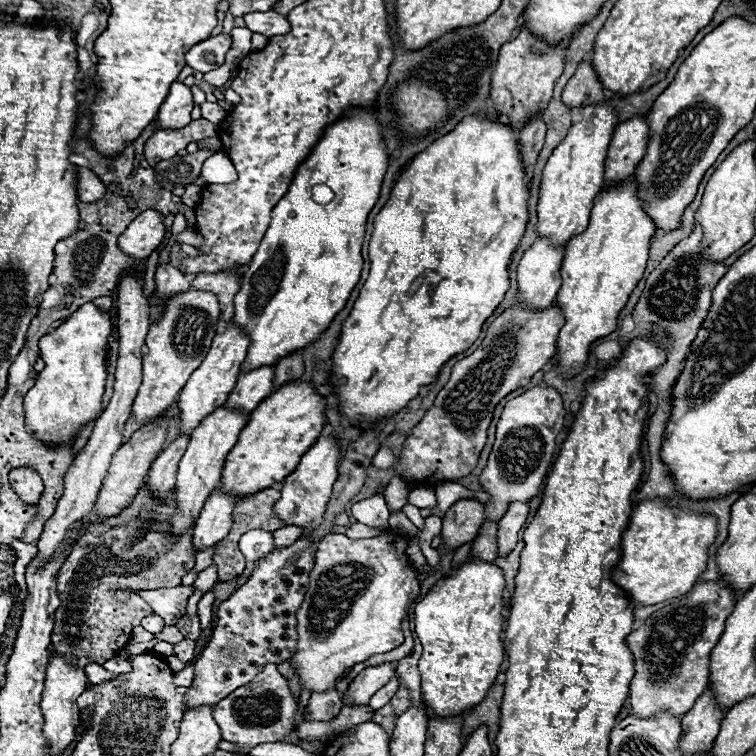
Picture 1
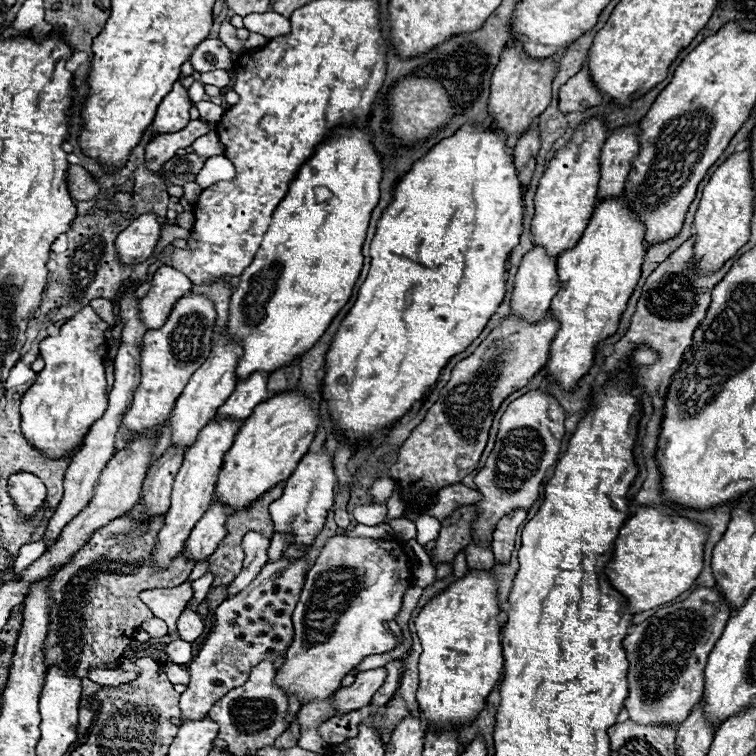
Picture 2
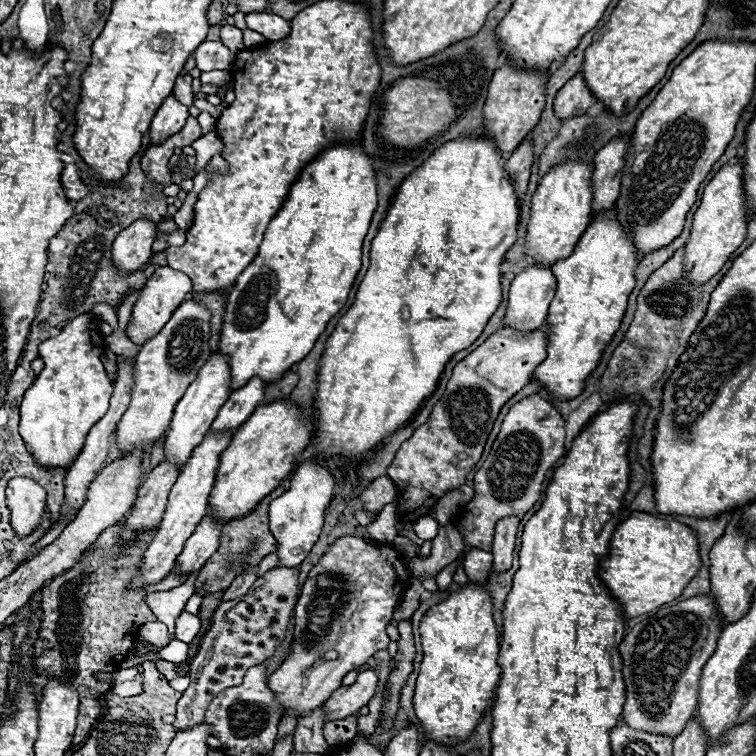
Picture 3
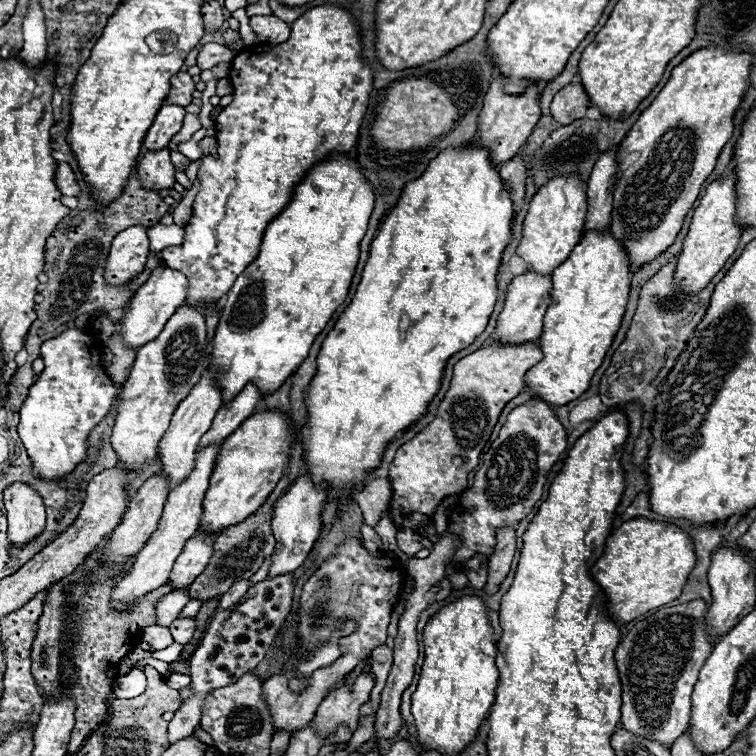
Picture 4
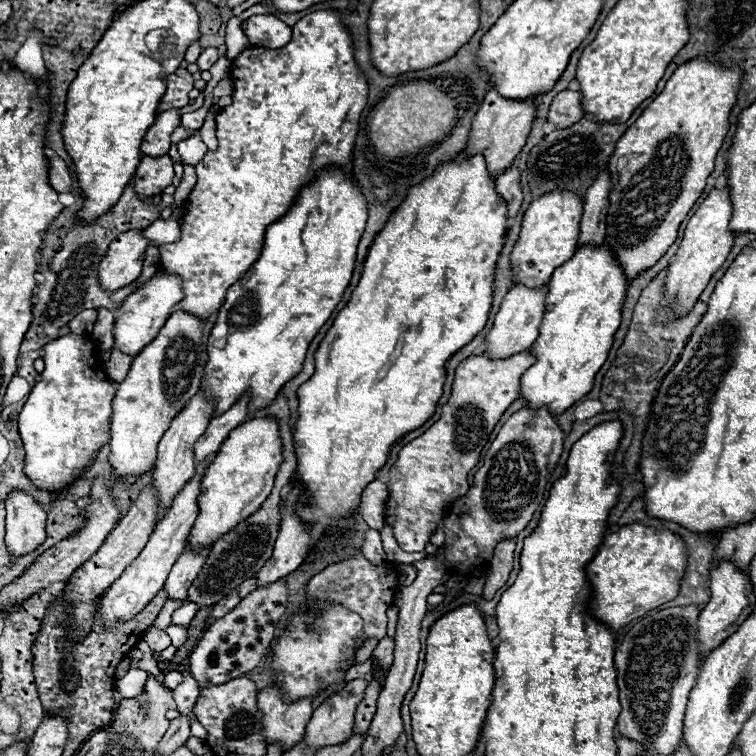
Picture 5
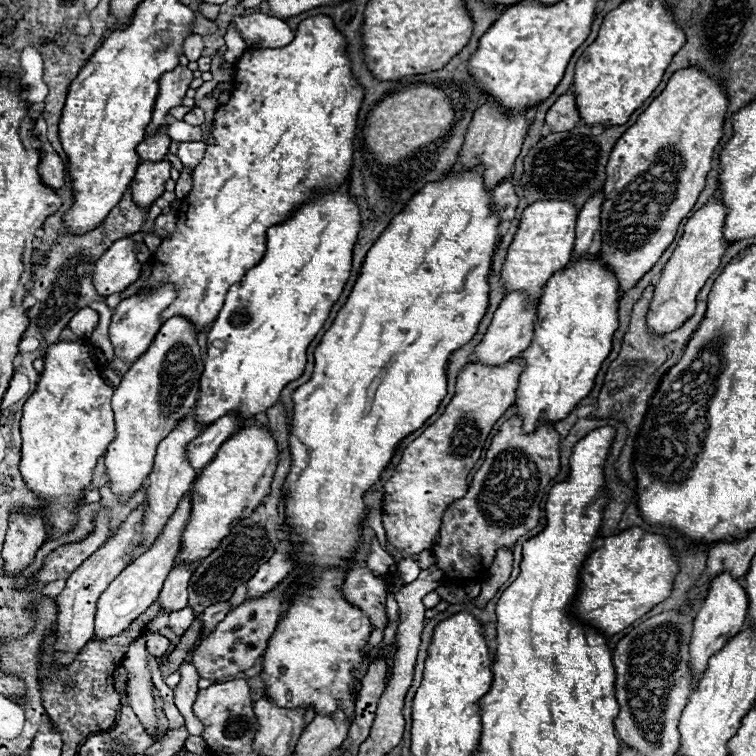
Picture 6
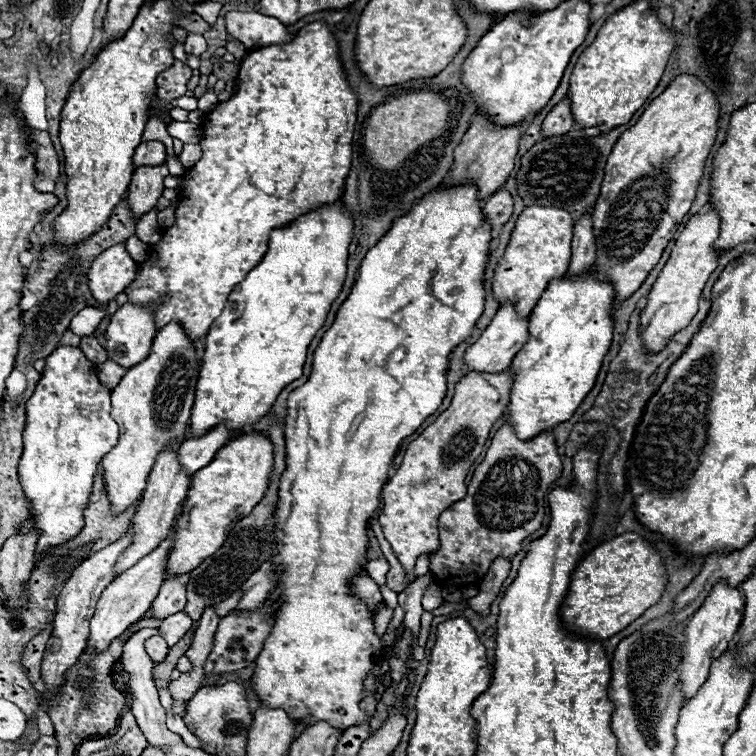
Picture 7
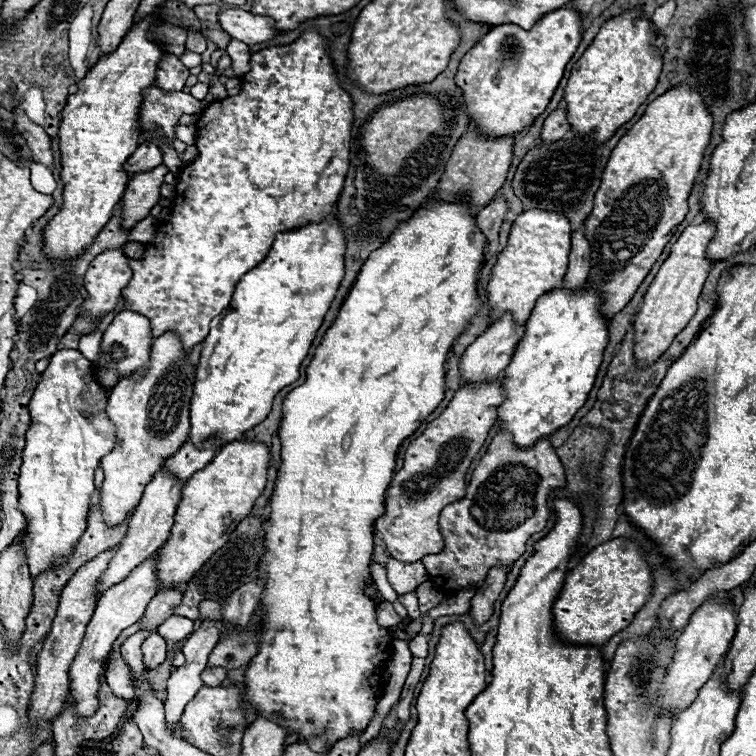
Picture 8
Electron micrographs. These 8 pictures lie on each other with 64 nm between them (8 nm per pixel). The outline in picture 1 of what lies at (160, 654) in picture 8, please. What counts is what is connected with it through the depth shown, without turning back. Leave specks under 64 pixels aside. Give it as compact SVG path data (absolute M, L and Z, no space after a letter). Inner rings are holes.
M150 614L150 616L146 616L146 618L142 620L142 626L144 626L150 634L158 634L158 632L162 632L162 628L164 628L164 620L162 620L158 614Z

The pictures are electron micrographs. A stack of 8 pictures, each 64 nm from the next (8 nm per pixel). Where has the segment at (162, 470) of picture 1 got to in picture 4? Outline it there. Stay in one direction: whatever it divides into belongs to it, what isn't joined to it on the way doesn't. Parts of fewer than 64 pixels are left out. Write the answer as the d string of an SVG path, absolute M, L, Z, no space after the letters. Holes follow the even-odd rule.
M158 472L154 476L150 476L136 492L136 496L132 496L132 502L122 518L122 522L116 526L116 530L110 536L110 544L108 548L102 552L102 564L120 564L120 560L128 560L128 556L136 556L140 552L140 548L148 542L148 538L152 536L152 532L158 526L158 520L162 516L162 508L168 496L168 478L164 476L164 472Z

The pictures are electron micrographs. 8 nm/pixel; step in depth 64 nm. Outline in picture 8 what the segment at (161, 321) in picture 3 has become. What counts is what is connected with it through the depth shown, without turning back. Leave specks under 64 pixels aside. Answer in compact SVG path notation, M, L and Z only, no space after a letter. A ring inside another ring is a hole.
M122 310L114 316L112 324L106 328L104 336L102 336L102 346L100 350L104 352L100 356L100 362L92 364L92 372L94 378L100 370L100 366L110 366L116 368L120 372L120 378L130 376L132 372L138 372L140 368L144 368L144 364L148 364L150 360L150 346L152 346L152 330L150 330L150 320L138 312L132 310Z

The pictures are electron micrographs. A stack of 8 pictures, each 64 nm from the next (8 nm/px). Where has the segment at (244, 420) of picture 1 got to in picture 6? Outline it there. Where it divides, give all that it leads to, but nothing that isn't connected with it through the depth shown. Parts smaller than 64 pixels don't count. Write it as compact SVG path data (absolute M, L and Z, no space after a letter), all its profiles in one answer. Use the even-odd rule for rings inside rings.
M188 490L180 498L178 508L170 516L170 520L166 522L166 526L162 528L158 538L154 540L154 544L142 556L138 556L130 566L126 566L124 572L120 572L120 576L100 596L98 612L96 612L96 620L94 620L94 624L96 624L94 634L100 636L100 640L104 636L116 636L116 632L122 632L124 628L128 628L128 624L132 624L132 620L136 620L136 616L140 616L158 598L158 594L162 590L162 584L164 584L168 572L172 570L174 560L180 552L180 536L182 536L182 532L188 524L190 512L192 512L190 498L192 498L192 490Z

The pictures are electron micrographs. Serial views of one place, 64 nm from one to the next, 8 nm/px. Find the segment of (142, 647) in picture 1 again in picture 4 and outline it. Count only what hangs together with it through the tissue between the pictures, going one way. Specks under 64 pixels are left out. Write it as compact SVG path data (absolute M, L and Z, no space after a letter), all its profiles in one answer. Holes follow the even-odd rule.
M188 588L176 590L176 592L170 592L170 594L162 596L162 598L156 602L156 606L154 606L156 616L158 616L158 624L160 624L160 626L170 626L170 624L178 618L178 614L182 612L182 608L186 606L188 600L190 600Z

